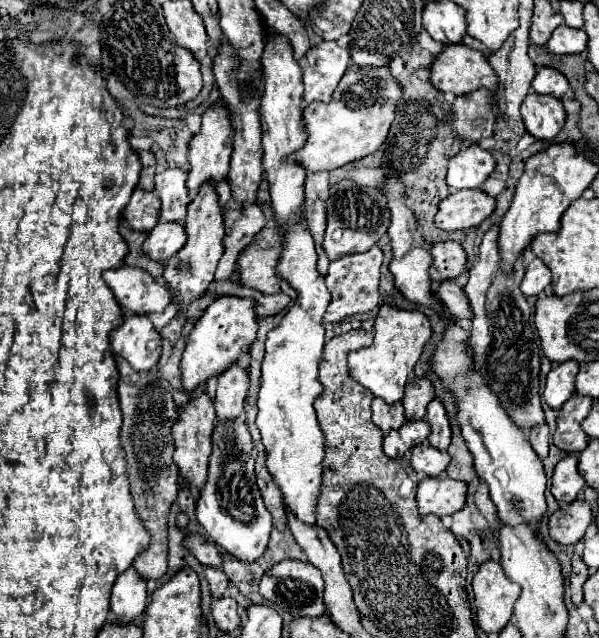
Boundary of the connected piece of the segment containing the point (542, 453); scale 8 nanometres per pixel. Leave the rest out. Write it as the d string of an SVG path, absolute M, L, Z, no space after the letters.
M547 424L533 428L529 432L529 442L541 460L547 458L547 454L549 454L549 428L547 428Z

